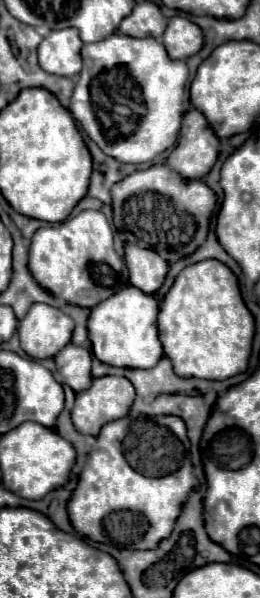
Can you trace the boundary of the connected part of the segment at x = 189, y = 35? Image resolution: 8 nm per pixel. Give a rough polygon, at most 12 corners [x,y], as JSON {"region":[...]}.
{"region":[[172,17],[162,43],[172,59],[202,49],[202,31],[184,17]]}

